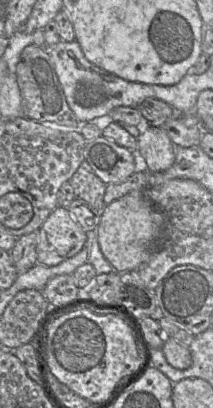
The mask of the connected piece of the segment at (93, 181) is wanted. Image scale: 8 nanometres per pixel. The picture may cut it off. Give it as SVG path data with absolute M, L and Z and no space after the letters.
M83 161L68 181L73 187L75 198L88 202L96 209L105 208L104 194L107 184Z

